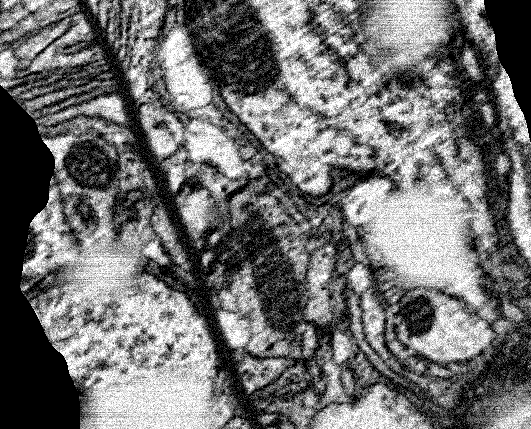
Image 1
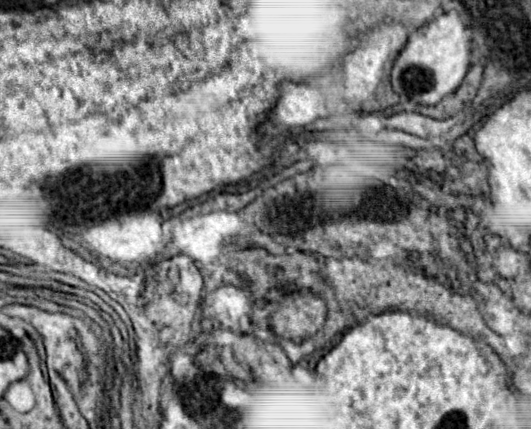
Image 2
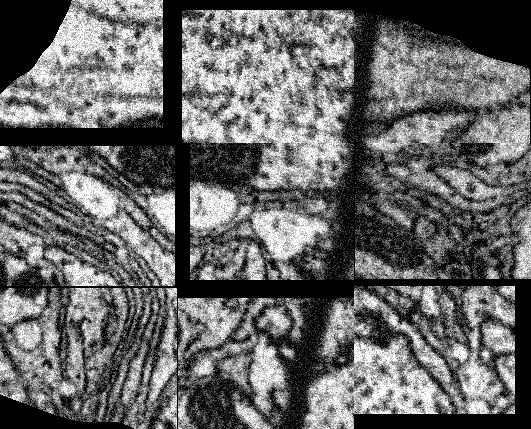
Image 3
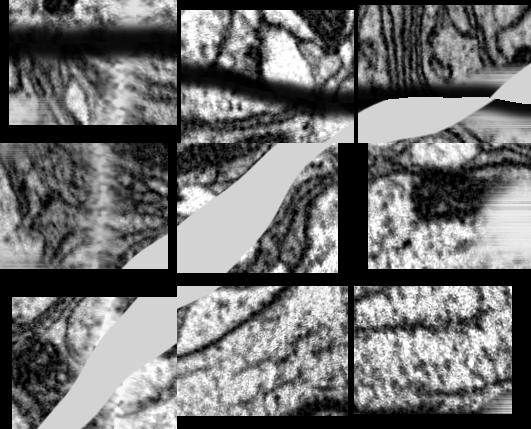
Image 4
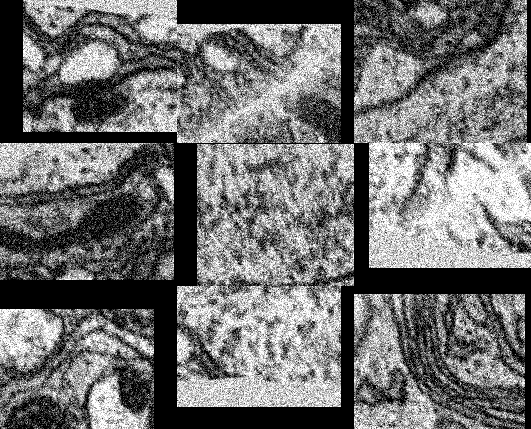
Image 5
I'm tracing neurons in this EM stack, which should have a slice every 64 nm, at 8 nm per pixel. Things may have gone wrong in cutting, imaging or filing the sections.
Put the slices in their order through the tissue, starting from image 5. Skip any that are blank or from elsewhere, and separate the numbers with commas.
5, 4, 3, 2, 1

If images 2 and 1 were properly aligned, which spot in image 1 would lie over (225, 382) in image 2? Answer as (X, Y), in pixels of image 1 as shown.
(108, 188)

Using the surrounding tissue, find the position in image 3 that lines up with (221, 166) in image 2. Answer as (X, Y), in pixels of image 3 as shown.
(334, 173)

